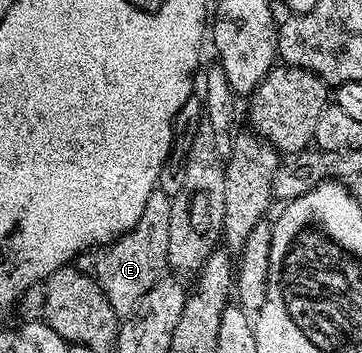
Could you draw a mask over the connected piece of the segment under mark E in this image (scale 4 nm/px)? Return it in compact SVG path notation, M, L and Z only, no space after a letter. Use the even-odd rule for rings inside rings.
M160 188L153 190L150 200L146 200L146 208L142 208L142 216L138 216L138 224L134 224L134 228L132 230L127 230L120 238L115 238L113 242L107 243L107 245L105 245L103 249L95 255L96 265L94 277L96 283L98 283L102 288L102 292L106 296L106 300L110 300L110 308L114 308L114 312L117 316L127 316L131 314L132 309L138 304L138 300L142 300L142 296L146 296L146 292L150 292L150 288L154 288L154 284L159 282L162 275L168 270L168 249L170 248L170 208L172 207L172 199L167 193L164 195L162 190L163 189Z

